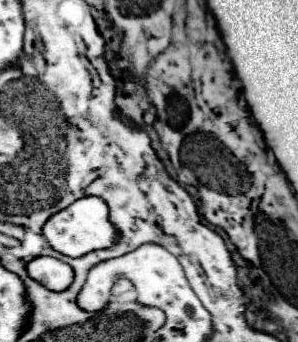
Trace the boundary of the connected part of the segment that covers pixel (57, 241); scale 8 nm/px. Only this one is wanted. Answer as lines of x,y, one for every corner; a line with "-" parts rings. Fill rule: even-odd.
81,197
75,203
71,203
67,209
55,213
43,225
43,235
55,251
67,257
83,257
91,251
109,249
111,245
115,245
115,241
119,239
119,229
111,225
107,203
101,197

